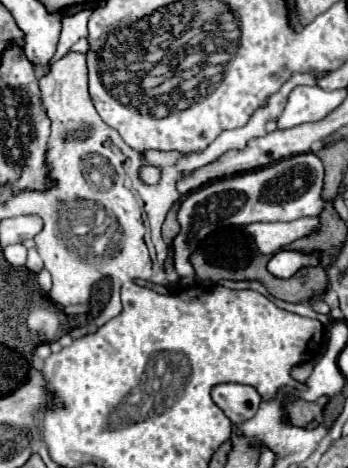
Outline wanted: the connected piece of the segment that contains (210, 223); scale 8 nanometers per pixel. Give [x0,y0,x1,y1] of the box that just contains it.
[174,153,324,285]

